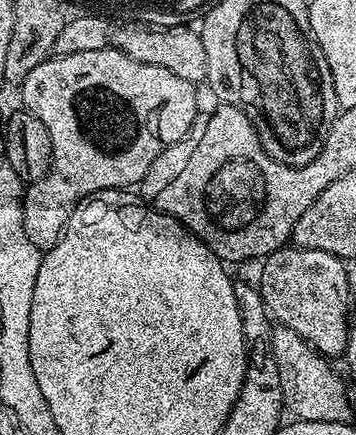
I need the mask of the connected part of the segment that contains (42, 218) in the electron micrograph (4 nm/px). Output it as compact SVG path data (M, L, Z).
M114 46L89 53L52 54L25 77L21 91L22 106L49 129L49 141L53 141L51 169L23 192L25 237L29 237L41 253L57 245L73 209L77 209L82 199L105 189L131 189L142 184L149 165L157 161L164 147L172 147L186 137L195 126L195 114L199 111L196 84L182 80L169 69L133 61L133 57Z

